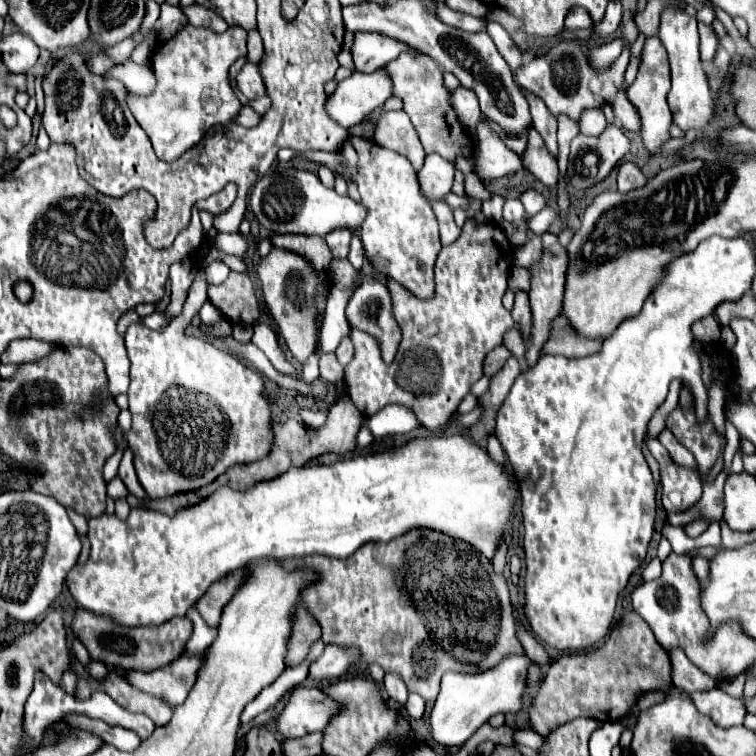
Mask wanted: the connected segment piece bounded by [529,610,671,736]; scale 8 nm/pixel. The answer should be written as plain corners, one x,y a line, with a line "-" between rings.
625,612
621,616
621,620
617,622
617,626
611,630
609,634
609,642
605,642
601,648
593,650
593,652
573,652
573,654
565,654
559,660
555,660
541,684
539,696
531,708
531,726
537,734
541,736
549,736
555,728
575,720
575,718
595,718
599,722
617,722
619,718
623,718
631,706
635,706
635,702
639,700
639,696
647,690
659,690
665,688
667,684
671,684
671,662
669,656
663,648
659,648
659,644
655,644
655,636
651,636
651,628
647,628
647,624
643,624
643,620
639,620
639,616
635,616
635,612

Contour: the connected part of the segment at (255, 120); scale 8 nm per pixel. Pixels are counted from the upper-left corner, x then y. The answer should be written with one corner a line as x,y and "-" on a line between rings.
243,106
239,110
239,114
233,118
233,122
241,124
241,126
255,126
255,124
259,124
259,120
261,120
261,116
255,116
255,112
251,112
251,108
247,108
247,106

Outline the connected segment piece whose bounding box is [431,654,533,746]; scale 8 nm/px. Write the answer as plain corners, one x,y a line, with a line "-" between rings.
505,656
497,666
479,674
447,672
441,680
441,692
431,712
431,736
445,746
461,746
495,714
517,714
523,710
527,672
533,662
529,656

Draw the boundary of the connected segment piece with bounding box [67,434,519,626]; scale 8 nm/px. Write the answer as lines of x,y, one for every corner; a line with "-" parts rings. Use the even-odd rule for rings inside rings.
467,436
415,438
389,452
353,456
331,466
317,464
291,468
291,472
275,480
265,480
265,484
255,484
255,488
247,492
219,488
219,492
211,494
201,504
185,508
175,516
133,508
127,522
107,514
91,518
87,534
91,540
89,560
83,566
75,564
67,576
67,584
81,608
99,616
109,616
123,626
159,626
175,616
185,616
213,582
261,556
279,560
311,554
347,558
365,542
387,542
409,528
427,526
467,540
483,556
493,558
495,546
503,534
511,530
511,514
517,496
517,480
511,478
505,468
497,466
483,448
471,444

